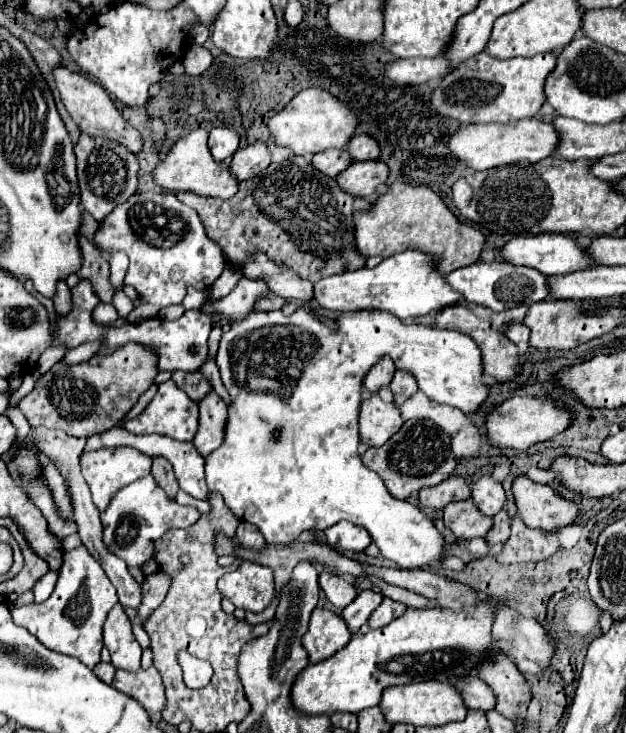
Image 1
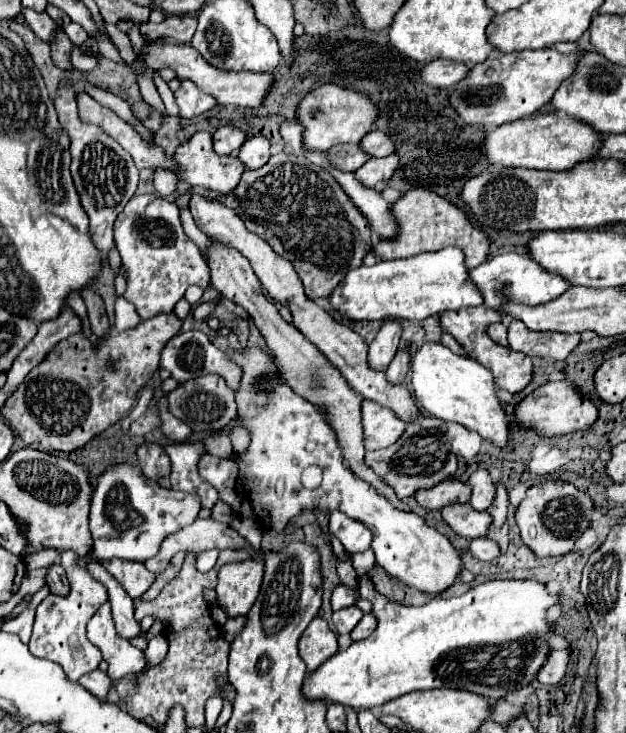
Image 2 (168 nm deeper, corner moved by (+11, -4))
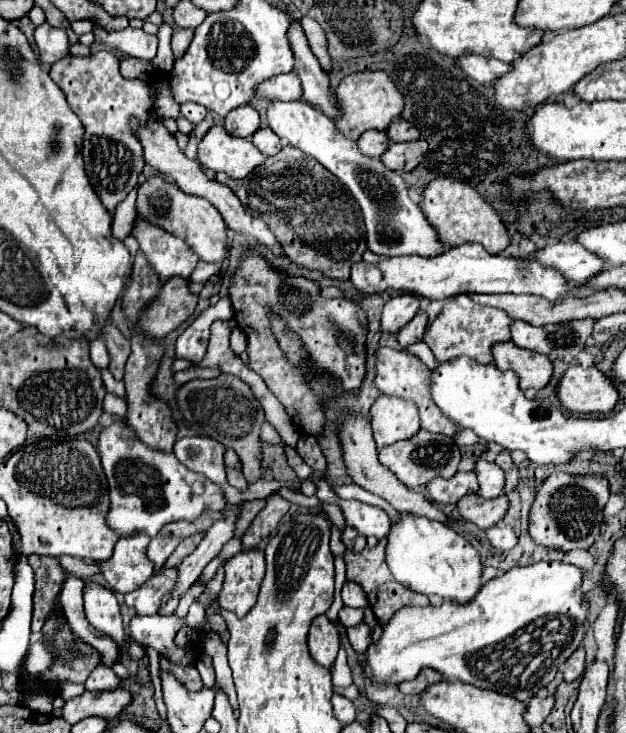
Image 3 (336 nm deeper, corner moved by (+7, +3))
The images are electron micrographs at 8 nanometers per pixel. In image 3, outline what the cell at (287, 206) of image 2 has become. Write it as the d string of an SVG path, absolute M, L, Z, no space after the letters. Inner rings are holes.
M293 146L281 148L279 154L267 158L261 166L257 166L243 180L233 180L233 178L227 178L225 174L217 174L215 180L221 184L227 184L233 190L233 194L241 200L241 204L245 206L249 214L261 216L267 222L269 230L275 234L275 238L285 246L283 248L285 254L295 264L307 270L319 270L323 276L331 280L347 282L351 264L359 262L363 252L367 250L365 222L361 216L361 208L353 200L351 192L327 168L317 164L317 160L313 160L311 156L305 156L301 150Z

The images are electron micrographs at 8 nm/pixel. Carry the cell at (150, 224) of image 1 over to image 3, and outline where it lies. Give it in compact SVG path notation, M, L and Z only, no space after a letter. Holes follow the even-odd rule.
M143 216L135 218L131 236L135 236L135 240L139 242L139 250L159 276L161 284L175 276L187 280L199 264L199 256L185 244L183 238L151 224Z

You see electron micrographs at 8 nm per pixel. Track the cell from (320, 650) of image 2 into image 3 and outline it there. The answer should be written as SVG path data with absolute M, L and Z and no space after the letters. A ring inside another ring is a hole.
M325 614L317 616L309 628L309 652L313 660L325 668L329 668L337 658L339 632Z

